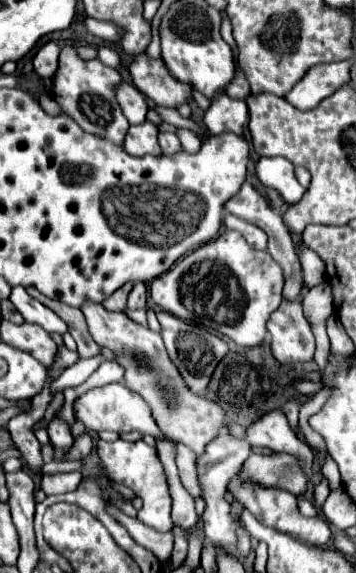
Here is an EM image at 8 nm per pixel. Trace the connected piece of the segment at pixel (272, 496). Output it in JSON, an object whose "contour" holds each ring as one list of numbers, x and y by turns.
{"contour":[[241,469,235,473,235,477,229,481,227,485,227,491,239,499,257,519,259,523,267,525,267,527,273,527,281,533,289,533,309,545,317,545,317,547,323,547,329,539,331,539,331,531,329,531,329,525,327,521,323,521,321,517,303,517,299,511,297,511,297,499,295,495,291,495,289,491,283,491,283,489,269,489,249,477,243,477]]}

